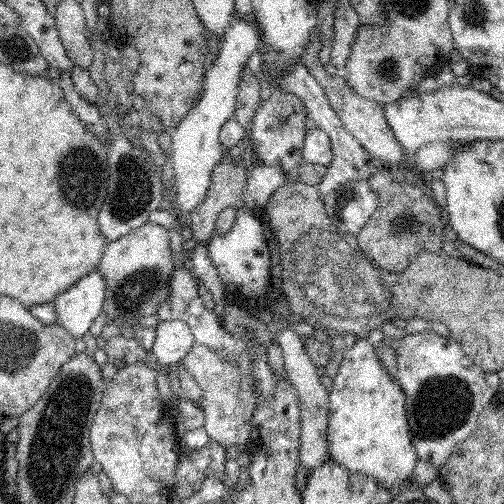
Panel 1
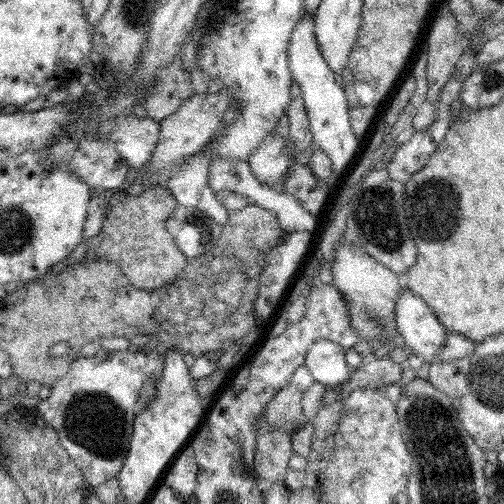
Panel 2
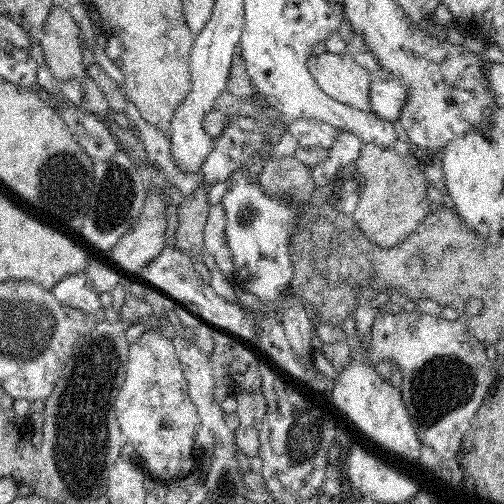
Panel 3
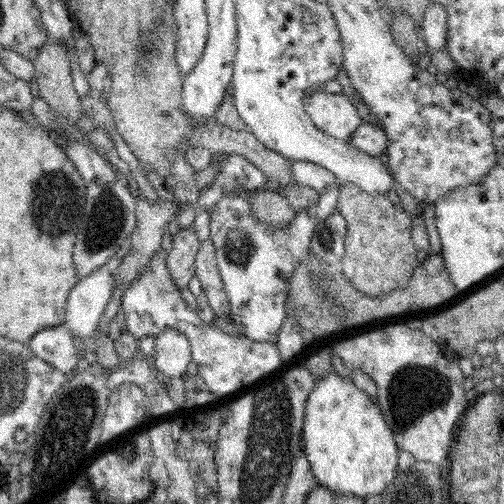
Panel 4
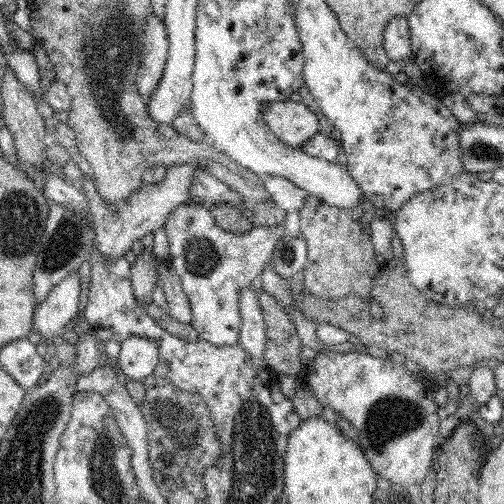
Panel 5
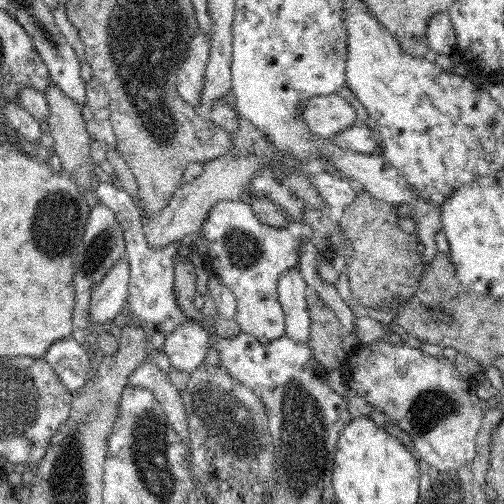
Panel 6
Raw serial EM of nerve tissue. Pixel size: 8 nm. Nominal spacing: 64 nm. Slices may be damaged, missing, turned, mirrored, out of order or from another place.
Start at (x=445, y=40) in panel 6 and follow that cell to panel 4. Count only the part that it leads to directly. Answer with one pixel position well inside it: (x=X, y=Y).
(x=434, y=28)

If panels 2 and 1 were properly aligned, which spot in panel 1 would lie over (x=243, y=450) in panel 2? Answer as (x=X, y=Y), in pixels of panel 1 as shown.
(x=252, y=430)

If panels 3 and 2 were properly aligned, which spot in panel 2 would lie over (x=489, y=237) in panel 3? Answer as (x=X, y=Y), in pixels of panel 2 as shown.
(x=45, y=282)

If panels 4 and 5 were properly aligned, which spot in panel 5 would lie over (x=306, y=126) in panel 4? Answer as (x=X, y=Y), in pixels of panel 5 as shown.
(x=268, y=137)

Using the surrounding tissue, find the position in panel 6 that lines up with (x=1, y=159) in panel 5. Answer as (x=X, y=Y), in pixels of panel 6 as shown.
(x=44, y=158)

